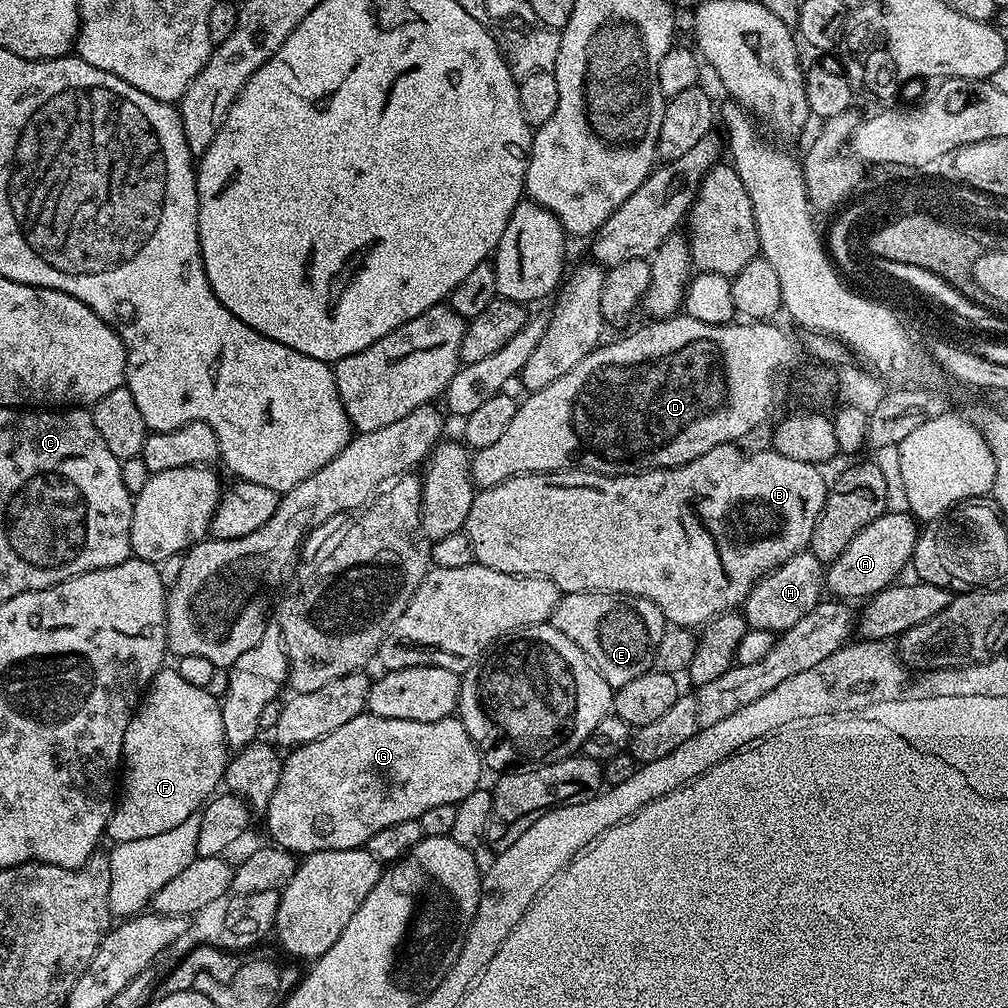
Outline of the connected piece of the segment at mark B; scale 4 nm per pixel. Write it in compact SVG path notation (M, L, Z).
M723 444L714 446L714 450L706 450L694 462L686 462L677 468L652 468L648 472L635 472L625 476L607 476L597 472L587 472L584 468L563 468L560 472L527 472L521 476L512 476L504 480L498 486L481 488L472 497L470 514L466 514L466 522L462 529L468 537L472 547L473 561L482 566L490 566L490 570L502 570L506 574L518 574L519 576L545 576L554 586L560 588L561 593L565 592L617 592L618 594L630 594L638 598L646 598L653 602L662 610L665 621L669 625L680 620L676 612L680 612L680 600L668 600L668 536L680 536L680 528L672 528L672 520L680 520L680 504L692 504L692 508L700 508L704 512L704 520L708 520L708 528L716 532L716 540L724 544L724 536L720 532L728 532L728 528L720 528L720 512L736 500L740 508L744 508L744 568L760 568L760 564L772 564L772 560L778 560L784 564L786 560L794 554L805 551L812 543L814 526L824 509L824 503L828 497L830 487L829 481L824 481L824 476L819 467L806 462L794 462L794 458L786 458L782 454L765 450L765 452L752 452L747 456L744 452L739 452L736 444Z

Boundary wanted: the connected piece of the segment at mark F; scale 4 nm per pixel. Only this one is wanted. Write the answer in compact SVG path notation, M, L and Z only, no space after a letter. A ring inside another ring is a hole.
M165 666L161 668L158 675L148 684L147 688L144 689L144 695L140 697L139 704L136 705L136 711L132 713L132 717L130 718L130 722L126 726L126 734L124 735L124 741L122 742L122 750L124 751L124 755L122 757L122 776L124 772L124 784L122 780L122 787L119 789L118 792L118 799L115 801L112 814L108 818L108 827L106 829L106 836L107 839L116 844L121 844L122 842L134 842L137 838L150 838L153 834L162 834L165 830L170 830L173 826L178 826L184 821L186 818L190 818L191 816L197 815L203 809L204 805L208 803L210 797L221 787L222 781L224 779L224 768L228 765L228 761L230 759L230 749L227 744L224 742L224 727L222 726L222 714L220 713L220 705L221 701L219 699L216 700L212 697L213 693L206 688L199 688L198 686L190 686L190 682L185 682L182 678L182 674L178 674L176 672L175 667L172 666Z

